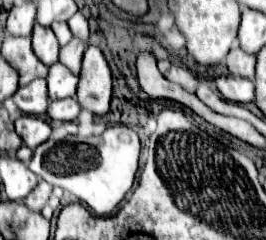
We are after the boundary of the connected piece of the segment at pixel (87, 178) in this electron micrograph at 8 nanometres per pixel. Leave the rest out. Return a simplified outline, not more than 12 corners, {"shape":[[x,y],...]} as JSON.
{"shape":[[127,126],[49,138],[29,170],[109,216],[133,186]]}

